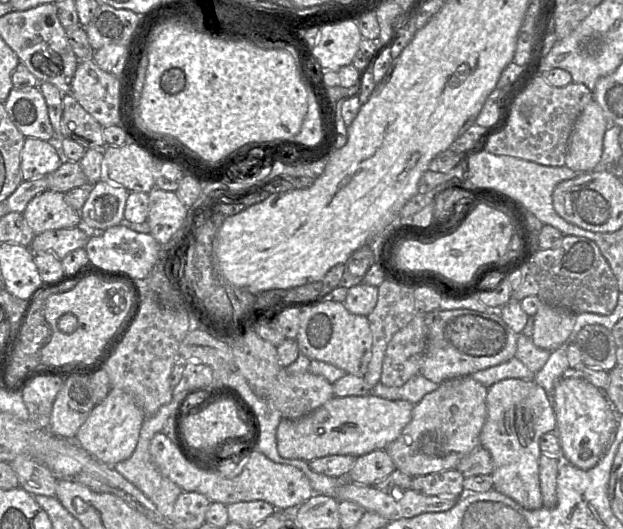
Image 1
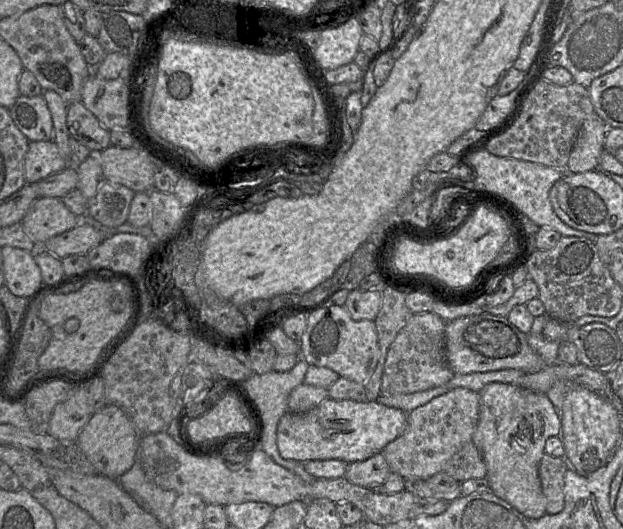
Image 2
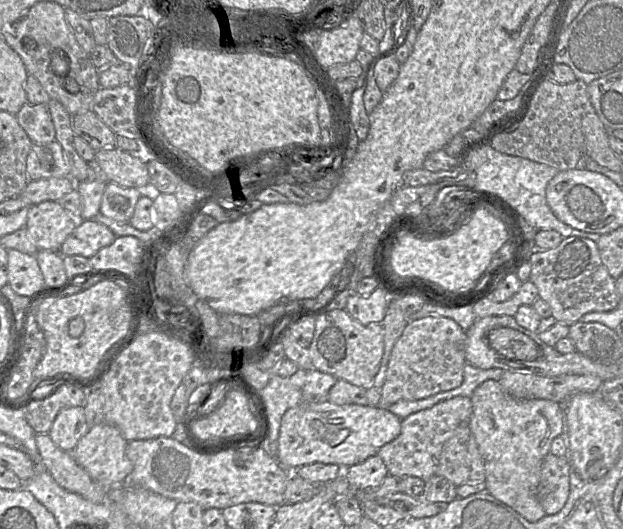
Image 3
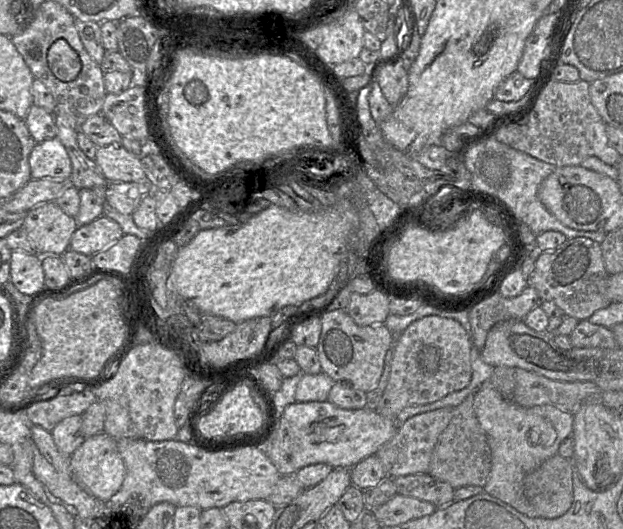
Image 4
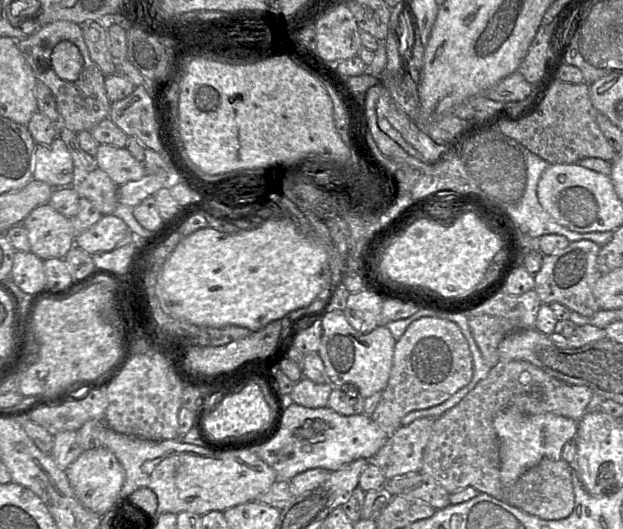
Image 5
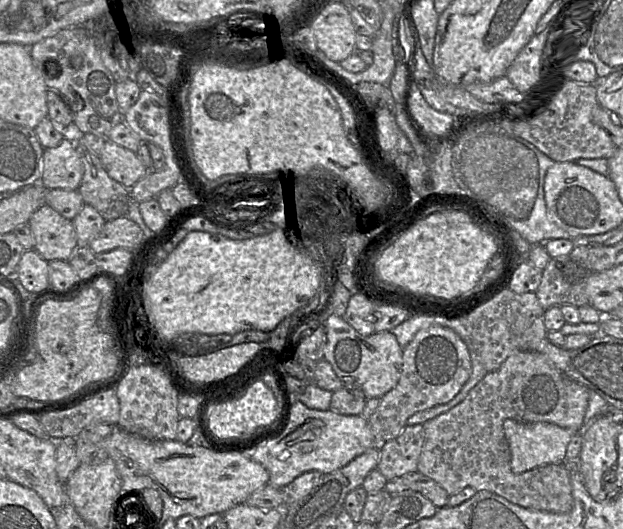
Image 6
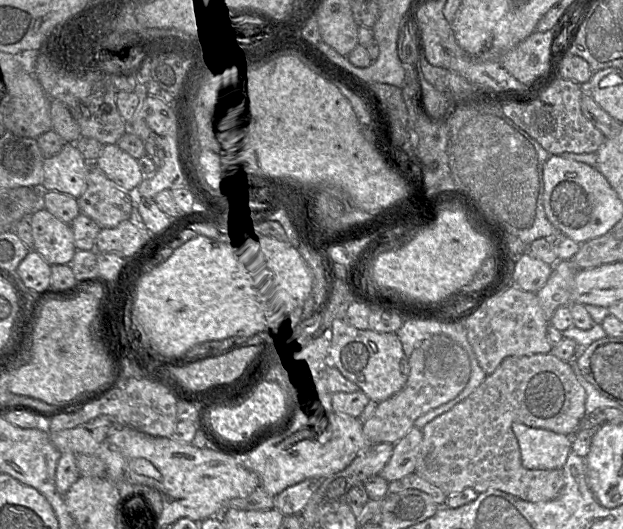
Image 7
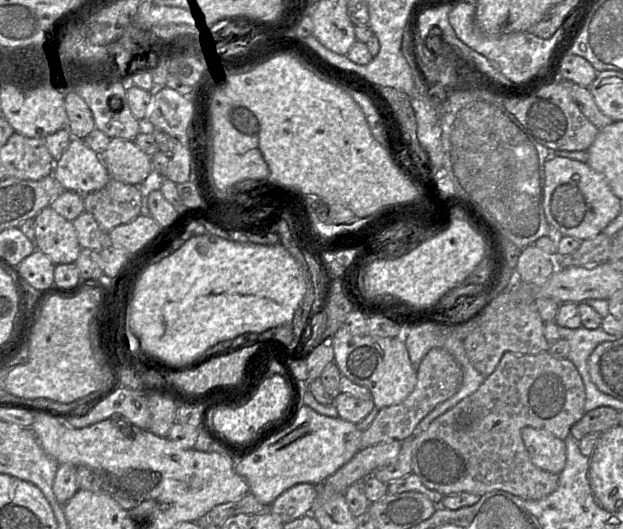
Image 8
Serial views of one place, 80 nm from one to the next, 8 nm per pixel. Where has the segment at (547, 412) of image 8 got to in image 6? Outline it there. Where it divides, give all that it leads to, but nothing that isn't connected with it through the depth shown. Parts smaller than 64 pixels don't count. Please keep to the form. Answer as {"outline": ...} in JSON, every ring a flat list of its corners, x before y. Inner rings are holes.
{"outline":[[537,351,516,352,498,369,488,372,460,403,423,424,424,443,418,461,418,472,433,479,448,495,455,494,465,487,472,487,477,492,493,492,527,509,567,513,573,508,573,496,570,476,565,465,546,464,521,474,514,473,510,466,511,452,503,422,506,419,526,423,549,422,562,428,582,431,585,428,584,416,589,402,589,389,564,375,546,355]]}

